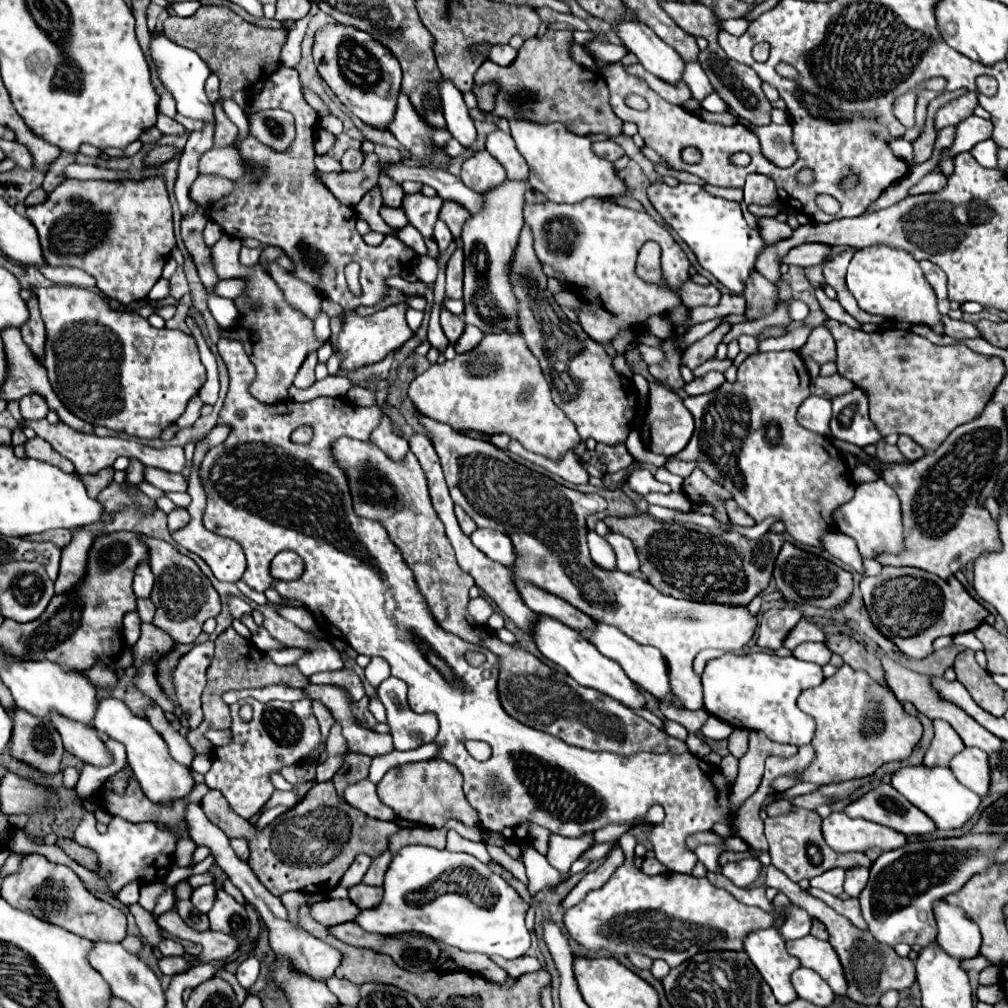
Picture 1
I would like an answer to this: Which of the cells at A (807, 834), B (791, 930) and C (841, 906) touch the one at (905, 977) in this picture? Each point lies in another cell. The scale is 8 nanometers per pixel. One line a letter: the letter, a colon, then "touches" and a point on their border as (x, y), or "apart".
A: touches (784, 873)
B: touches (803, 910)
C: touches (837, 912)

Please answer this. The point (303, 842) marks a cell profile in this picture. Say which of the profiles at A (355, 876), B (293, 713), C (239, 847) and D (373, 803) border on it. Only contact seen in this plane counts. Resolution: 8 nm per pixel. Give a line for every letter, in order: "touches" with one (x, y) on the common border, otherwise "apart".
A: touches (352, 862)
B: touches (228, 803)
C: touches (248, 845)
D: touches (353, 806)

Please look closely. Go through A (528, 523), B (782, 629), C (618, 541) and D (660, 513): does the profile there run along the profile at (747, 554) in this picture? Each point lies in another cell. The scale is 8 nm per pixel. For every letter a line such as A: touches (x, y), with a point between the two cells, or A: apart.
A: touches (686, 598)
B: apart
C: touches (633, 546)
D: touches (659, 519)

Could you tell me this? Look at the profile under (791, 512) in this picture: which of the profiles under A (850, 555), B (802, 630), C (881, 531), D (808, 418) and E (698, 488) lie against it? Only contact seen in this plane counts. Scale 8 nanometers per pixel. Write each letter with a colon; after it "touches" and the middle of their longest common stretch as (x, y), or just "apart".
A: touches (823, 535)
B: apart
C: touches (840, 506)
D: touches (804, 426)
E: touches (714, 481)

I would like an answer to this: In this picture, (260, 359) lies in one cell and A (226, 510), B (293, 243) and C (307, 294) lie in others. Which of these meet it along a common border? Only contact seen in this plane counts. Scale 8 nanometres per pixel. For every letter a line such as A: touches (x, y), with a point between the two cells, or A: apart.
A: touches (255, 372)
B: touches (232, 236)
C: touches (287, 301)

